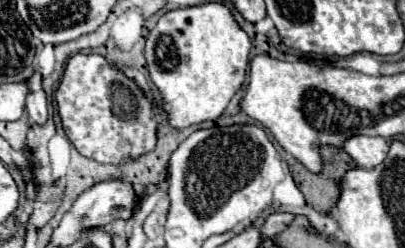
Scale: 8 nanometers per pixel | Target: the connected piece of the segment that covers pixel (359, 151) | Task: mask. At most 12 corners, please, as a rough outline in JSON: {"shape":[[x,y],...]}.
{"shape":[[353,135],[343,143],[351,159],[365,169],[379,165],[389,141]]}

